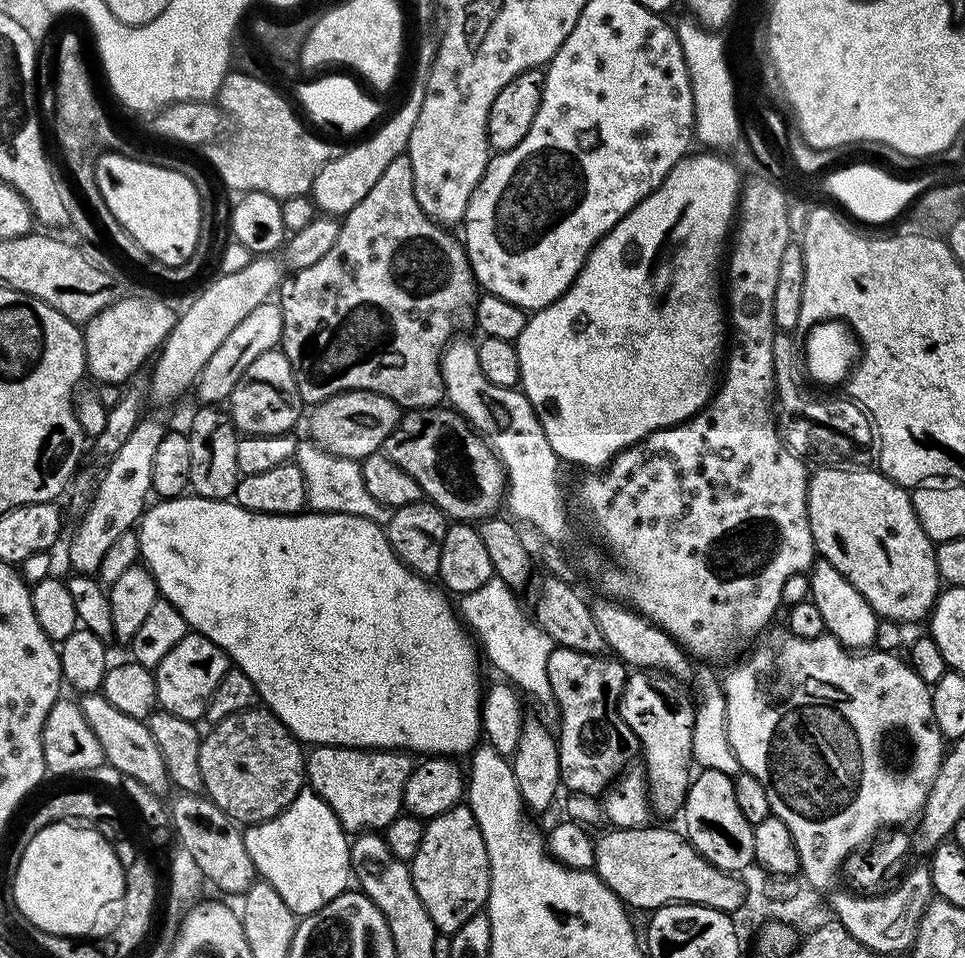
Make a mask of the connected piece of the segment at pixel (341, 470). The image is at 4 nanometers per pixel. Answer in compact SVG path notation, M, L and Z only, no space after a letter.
M304 438L297 443L294 463L302 470L308 495L306 504L311 511L345 512L377 522L385 519L385 509L374 498L370 498L370 490L366 490L360 469L361 461L330 454L312 443L311 439Z

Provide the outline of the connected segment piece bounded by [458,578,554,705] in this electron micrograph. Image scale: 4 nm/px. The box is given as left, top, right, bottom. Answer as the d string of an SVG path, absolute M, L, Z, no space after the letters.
M493 578L482 586L482 590L474 590L462 598L464 604L458 608L458 616L466 625L467 631L474 637L479 651L501 672L507 683L515 686L525 697L533 696L540 704L553 703L552 691L550 690L550 678L546 674L546 662L553 650L553 642L545 632L532 620L531 615L526 611L525 605L516 598L517 593L504 580Z

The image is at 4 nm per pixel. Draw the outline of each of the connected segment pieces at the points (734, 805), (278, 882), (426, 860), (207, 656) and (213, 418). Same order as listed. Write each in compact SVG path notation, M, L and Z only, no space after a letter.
M700 768L691 777L678 820L684 823L682 835L685 841L692 845L692 849L703 860L710 862L718 870L740 874L743 868L753 867L754 825L745 818L742 810L738 810L738 802L734 798L734 779L722 774L722 770Z
M301 788L283 812L261 824L247 825L243 833L257 877L274 886L282 894L282 902L297 917L316 912L349 887L352 876L349 833L338 822L334 810L311 788Z
M467 806L435 816L423 825L423 830L418 850L410 861L414 890L418 890L418 898L422 898L422 906L426 906L426 914L430 914L437 933L451 934L466 926L474 914L485 911L490 890L486 842Z
M189 631L188 635L158 662L154 669L156 673L156 703L163 711L178 714L178 718L186 718L193 722L205 719L208 710L208 700L214 694L218 682L222 682L222 674L230 667L228 655L210 638L200 633Z
M200 406L192 416L192 425L186 428L190 442L190 488L193 493L211 500L232 500L241 478L238 470L238 433L232 417L220 406Z

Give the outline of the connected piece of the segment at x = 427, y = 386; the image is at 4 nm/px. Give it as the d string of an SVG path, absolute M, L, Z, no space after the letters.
M405 154L394 158L394 162L390 162L390 166L386 166L386 171L378 178L378 182L374 182L374 187L366 193L366 198L362 198L362 202L358 202L358 206L354 206L354 210L350 210L340 220L340 233L338 238L334 242L334 247L331 248L320 261L315 262L312 266L308 266L300 271L293 271L291 275L287 277L281 283L278 289L278 303L280 306L280 313L282 314L282 334L280 335L279 347L286 354L286 358L290 362L292 367L292 373L296 379L296 385L300 391L300 397L304 400L305 405L315 406L320 403L321 400L330 398L331 396L337 396L339 392L377 392L382 394L386 398L390 398L395 404L399 404L401 409L404 410L419 410L421 408L435 408L445 399L444 383L442 382L442 374L440 373L440 358L444 354L444 349L452 343L456 332L459 328L473 327L476 319L476 301L478 299L478 285L476 282L476 275L472 273L472 267L468 261L468 253L464 250L464 245L459 239L456 240L451 236L449 229L443 224L437 224L436 221L431 220L429 216L422 210L422 206L418 206L418 198L414 198L414 170L410 166L410 158Z

